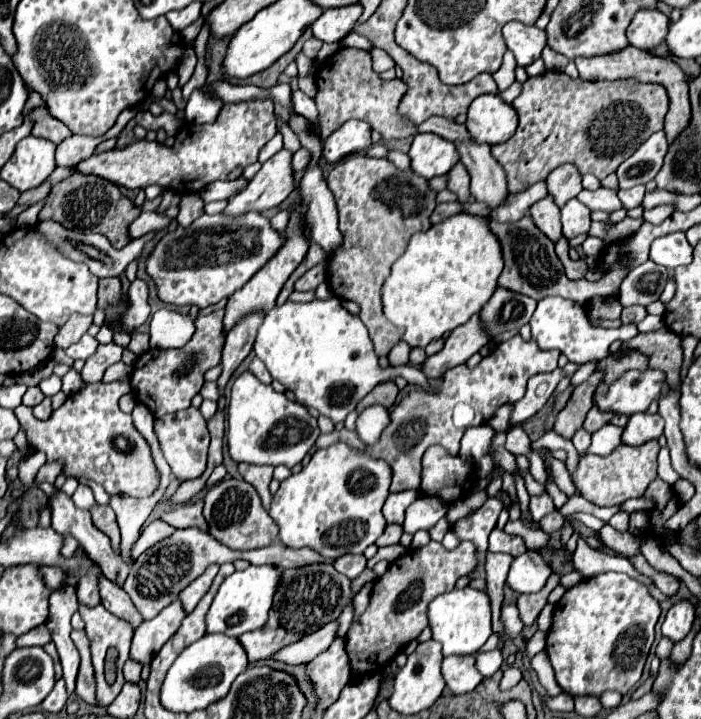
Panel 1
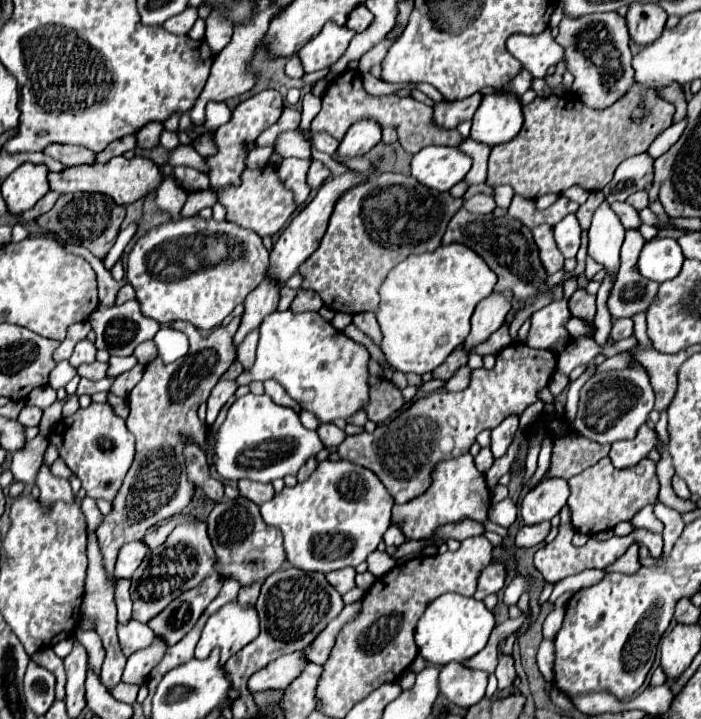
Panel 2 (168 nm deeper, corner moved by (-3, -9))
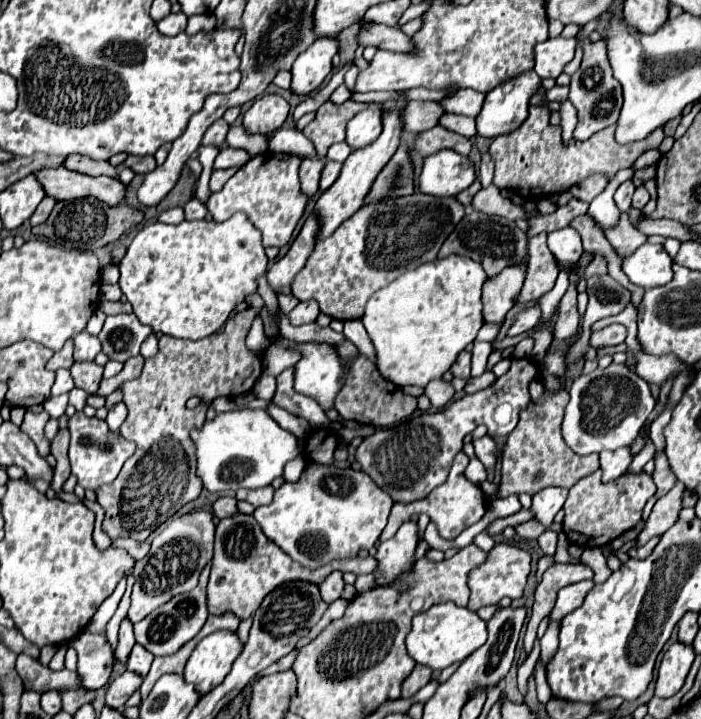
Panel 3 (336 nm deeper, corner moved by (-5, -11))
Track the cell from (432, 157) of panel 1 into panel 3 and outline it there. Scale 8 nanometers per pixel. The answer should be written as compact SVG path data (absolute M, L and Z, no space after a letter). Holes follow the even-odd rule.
M443 149L425 157L419 177L419 191L433 197L455 197L475 181L475 167L469 157Z

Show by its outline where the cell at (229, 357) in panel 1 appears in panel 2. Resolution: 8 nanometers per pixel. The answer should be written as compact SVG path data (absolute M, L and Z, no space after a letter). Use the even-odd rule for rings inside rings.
M263 279L263 283L249 293L249 297L243 303L245 311L241 315L241 325L239 325L237 333L233 335L235 349L243 343L243 339L251 331L255 331L261 325L261 321L269 313L277 311L277 301L279 301L279 289L271 279Z

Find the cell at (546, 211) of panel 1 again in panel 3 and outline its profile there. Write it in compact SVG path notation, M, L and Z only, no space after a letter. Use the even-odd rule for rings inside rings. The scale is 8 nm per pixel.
M547 233L535 235L529 239L529 269L523 289L519 291L519 299L515 303L537 301L545 293L549 293L559 275L557 261L547 247Z

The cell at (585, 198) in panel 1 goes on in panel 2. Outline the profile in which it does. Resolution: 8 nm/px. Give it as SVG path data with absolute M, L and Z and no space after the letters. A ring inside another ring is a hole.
M615 201L615 203L611 203L611 205L613 205L613 211L617 213L617 217L621 219L621 223L623 223L625 229L639 229L639 225L641 225L639 213L637 213L631 205L619 203L619 201Z

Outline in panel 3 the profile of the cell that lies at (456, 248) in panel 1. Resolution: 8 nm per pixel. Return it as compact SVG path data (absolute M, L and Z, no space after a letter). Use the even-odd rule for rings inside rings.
M449 255L445 259L435 259L431 263L425 263L413 271L405 271L389 287L379 289L367 301L365 313L361 317L375 347L375 363L379 373L397 387L407 387L407 385L425 387L429 381L443 377L443 373L449 371L451 365L455 363L457 355L469 343L475 341L477 331L483 325L481 287L485 279L487 275L477 261L467 259L463 255Z

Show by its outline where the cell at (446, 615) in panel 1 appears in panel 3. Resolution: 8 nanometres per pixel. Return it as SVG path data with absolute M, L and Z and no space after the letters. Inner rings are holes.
M441 603L413 617L405 645L407 653L419 665L427 665L431 669L441 671L453 663L461 663L463 659L467 659L485 641L487 641L487 625L483 619L479 619L477 613L469 611L467 607L457 607L455 603Z

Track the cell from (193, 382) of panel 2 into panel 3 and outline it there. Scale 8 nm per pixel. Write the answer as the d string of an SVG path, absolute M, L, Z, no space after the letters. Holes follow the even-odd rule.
M247 307L245 311L235 313L231 319L227 319L225 327L221 331L217 331L215 335L209 335L207 339L187 341L187 339L163 335L159 339L157 355L145 361L143 373L137 379L121 383L119 389L123 391L123 403L127 405L127 419L123 421L119 433L123 439L133 441L137 445L137 449L125 461L119 477L113 483L103 485L103 487L99 487L99 491L95 491L97 503L105 509L103 531L111 539L127 535L125 531L129 531L129 529L141 529L141 531L137 531L137 535L143 535L143 541L145 541L161 523L165 523L185 503L199 497L201 481L195 475L195 447L189 441L189 431L193 427L203 425L205 411L213 399L221 397L221 395L223 397L237 397L237 395L253 389L253 385L259 379L261 369L263 369L263 359L261 359L263 351L267 351L269 345L271 345L271 315L267 315L265 307L261 307L261 309ZM255 317L263 319L263 329L265 329L265 337L267 337L267 341L263 343L263 347L259 351L251 351L245 345L245 337L249 333ZM193 395L197 395L201 399L201 405L195 409L187 409L185 401Z

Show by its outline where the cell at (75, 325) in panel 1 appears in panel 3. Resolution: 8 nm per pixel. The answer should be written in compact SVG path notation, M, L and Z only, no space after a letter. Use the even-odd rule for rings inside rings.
M69 339L61 351L57 351L49 361L47 361L47 369L49 371L57 371L57 369L71 369L73 365L73 341Z

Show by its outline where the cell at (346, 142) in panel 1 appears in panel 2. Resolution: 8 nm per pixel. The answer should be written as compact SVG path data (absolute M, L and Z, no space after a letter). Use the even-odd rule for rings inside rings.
M373 119L359 121L349 127L343 141L339 143L339 157L357 157L369 153L381 141L381 127Z

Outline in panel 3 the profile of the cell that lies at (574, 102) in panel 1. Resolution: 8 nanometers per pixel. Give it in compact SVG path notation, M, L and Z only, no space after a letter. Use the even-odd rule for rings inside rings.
M529 107L527 121L507 135L499 135L491 147L489 153L495 159L495 177L493 183L499 189L509 189L523 199L537 201L545 199L557 193L563 193L571 189L575 183L583 181L585 177L593 173L607 173L613 177L617 171L627 169L633 165L633 161L649 147L659 147L663 141L663 129L657 129L649 135L643 143L631 143L631 145L619 145L615 141L615 125L599 131L587 141L571 141L569 147L563 147L561 143L561 127L553 127L549 123L551 109L549 107Z

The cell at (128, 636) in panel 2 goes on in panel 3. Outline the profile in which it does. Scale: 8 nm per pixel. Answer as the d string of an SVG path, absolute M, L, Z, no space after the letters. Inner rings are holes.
M135 645L133 651L131 651L131 655L129 655L127 669L131 673L137 673L139 677L145 677L147 671L149 671L149 667L151 667L151 663L153 663L153 655L147 649L143 649L141 645Z

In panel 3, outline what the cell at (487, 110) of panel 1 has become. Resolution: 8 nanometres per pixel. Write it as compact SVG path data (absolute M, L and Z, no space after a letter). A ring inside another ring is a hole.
M525 71L489 91L481 113L477 115L477 135L493 139L521 127L527 119L529 99L539 87L539 75L535 75L535 71Z

